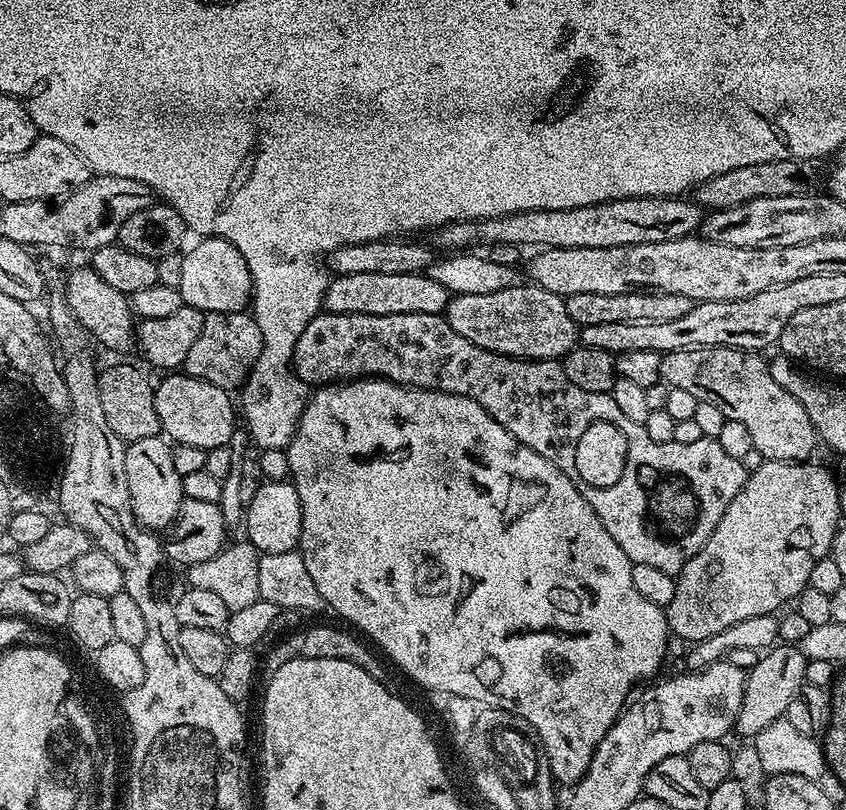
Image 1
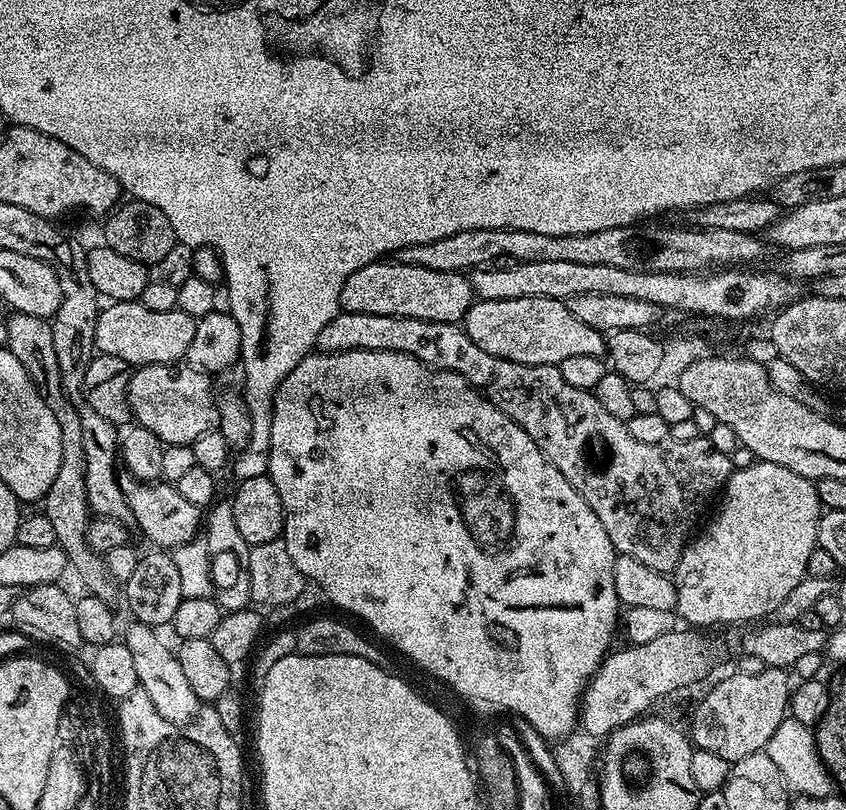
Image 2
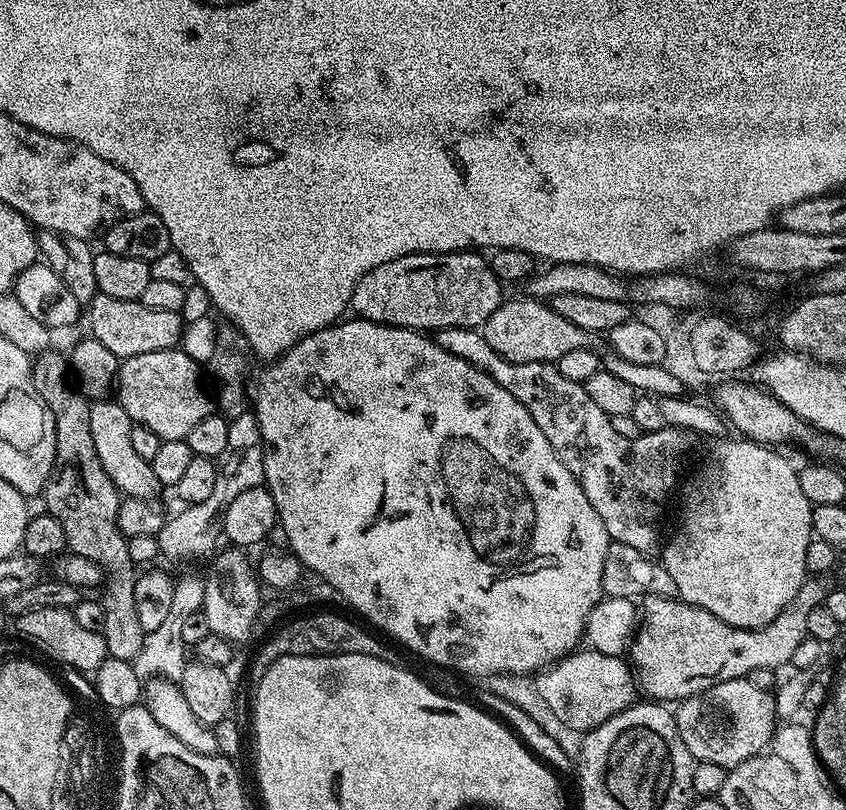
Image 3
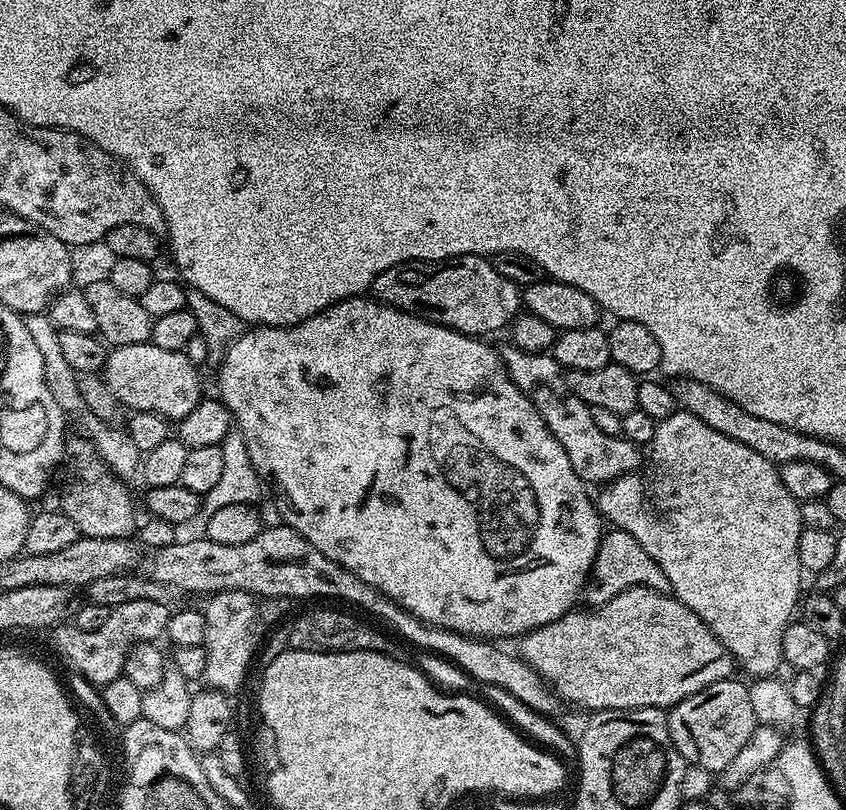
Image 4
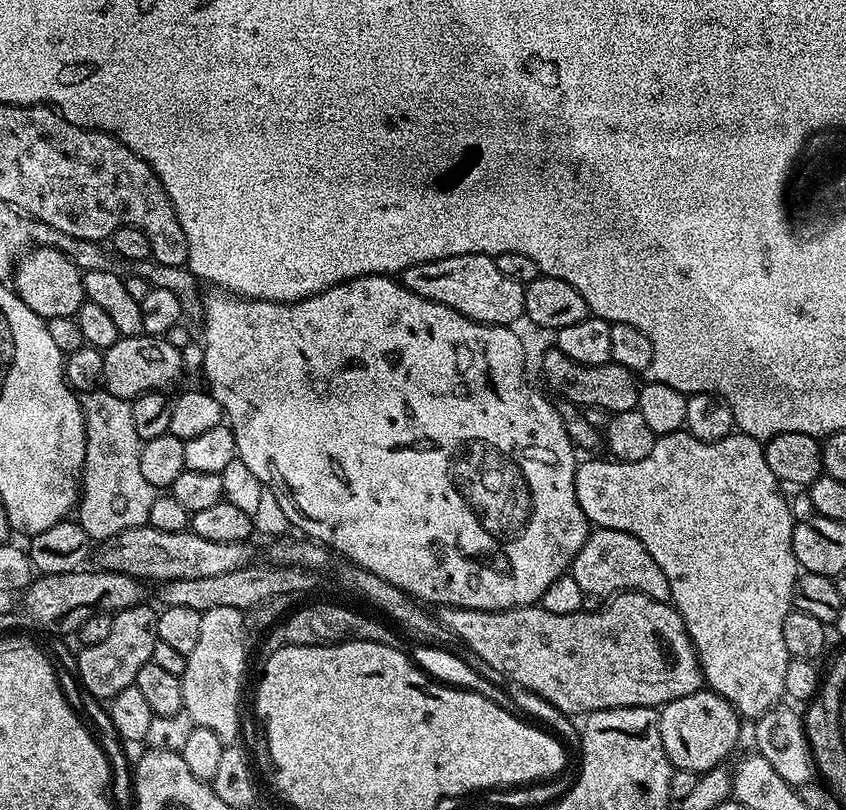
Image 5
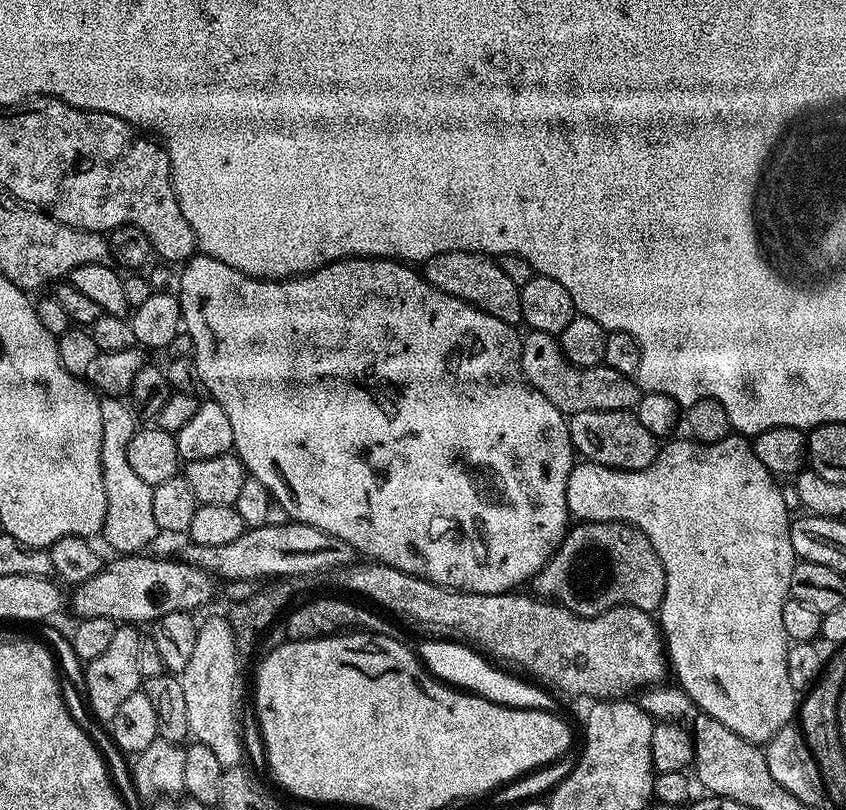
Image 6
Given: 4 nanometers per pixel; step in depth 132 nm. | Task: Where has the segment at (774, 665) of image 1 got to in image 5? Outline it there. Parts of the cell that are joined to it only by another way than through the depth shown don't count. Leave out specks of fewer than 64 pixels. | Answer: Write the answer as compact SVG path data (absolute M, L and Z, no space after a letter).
M711 690L686 694L686 698L663 705L659 714L662 746L673 769L681 768L699 774L721 767L740 740L740 713L733 704L726 702L726 698Z

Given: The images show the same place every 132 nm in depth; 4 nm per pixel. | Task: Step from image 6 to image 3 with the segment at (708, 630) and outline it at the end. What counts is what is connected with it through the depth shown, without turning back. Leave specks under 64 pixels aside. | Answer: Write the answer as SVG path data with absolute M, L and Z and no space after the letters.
M747 438L730 439L717 439L712 444L713 448L709 450L704 465L693 474L692 481L689 482L688 489L684 492L684 509L680 512L680 525L677 526L676 533L669 540L667 537L666 543L663 545L662 563L664 569L670 574L670 578L674 578L676 596L679 599L685 600L687 604L698 606L702 610L710 610L710 614L722 618L722 622L735 628L764 628L770 622L774 622L774 618L778 618L778 614L782 614L784 607L791 602L794 594L798 594L798 590L804 585L805 579L809 575L806 570L806 546L810 546L810 542L814 539L813 506L802 495L802 489L798 487L797 465L794 466L786 457L779 456L776 453L779 451L773 450L769 445L756 444Z

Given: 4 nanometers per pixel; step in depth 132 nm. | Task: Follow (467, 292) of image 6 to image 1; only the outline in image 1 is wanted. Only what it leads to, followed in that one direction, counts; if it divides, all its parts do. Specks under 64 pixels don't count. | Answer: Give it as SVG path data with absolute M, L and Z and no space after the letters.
M424 272L414 274L342 274L333 275L324 295L323 311L334 314L434 314L441 315L447 309L450 293L446 286L434 282Z

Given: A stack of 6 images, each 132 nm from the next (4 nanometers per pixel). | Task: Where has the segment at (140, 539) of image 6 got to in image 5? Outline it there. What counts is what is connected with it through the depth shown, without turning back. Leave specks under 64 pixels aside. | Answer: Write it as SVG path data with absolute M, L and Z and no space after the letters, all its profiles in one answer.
M106 390L80 396L86 426L86 458L82 473L82 495L78 500L78 523L94 542L113 540L122 530L143 528L150 518L150 505L158 489L142 475L138 430L134 430L132 405Z

